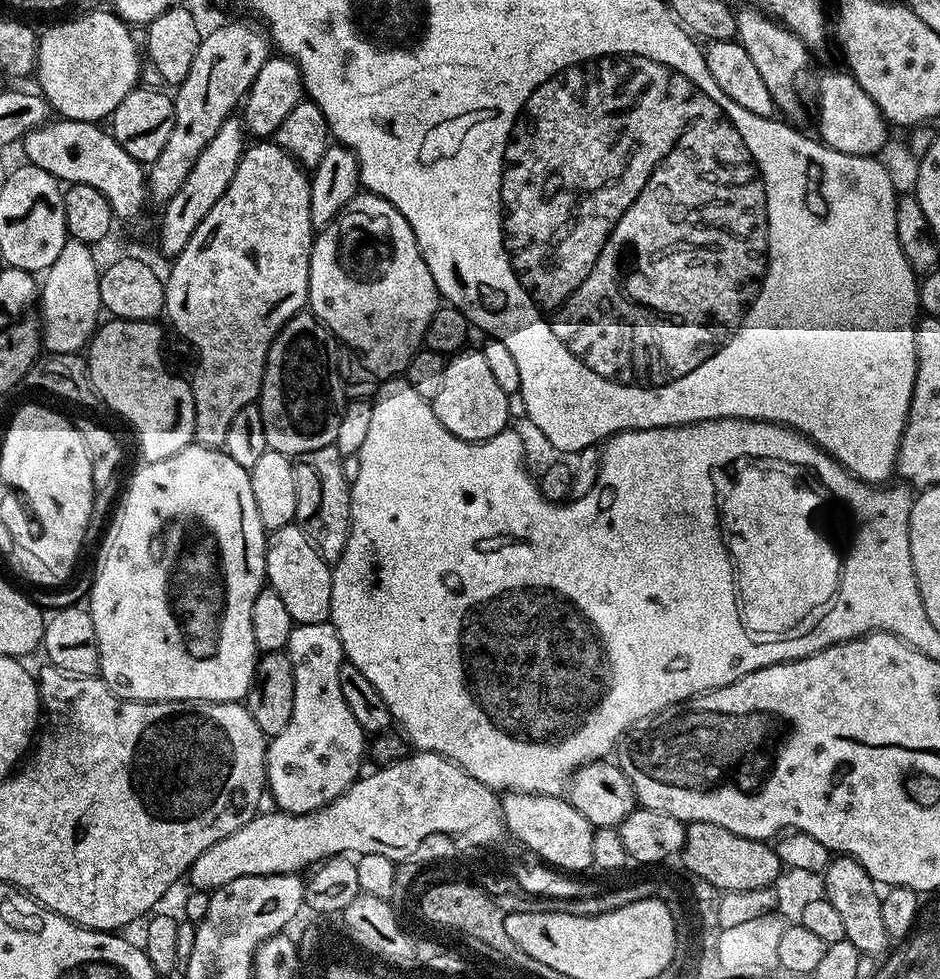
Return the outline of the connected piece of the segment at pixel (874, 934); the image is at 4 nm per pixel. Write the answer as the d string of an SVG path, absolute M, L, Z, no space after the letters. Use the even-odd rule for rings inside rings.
M843 854L833 855L829 859L823 870L822 879L823 899L828 900L839 915L842 927L846 929L844 939L852 943L860 951L861 956L883 957L889 951L890 941L886 934L886 926L882 923L882 896L876 881L870 878L870 874L866 874L864 867L853 856Z

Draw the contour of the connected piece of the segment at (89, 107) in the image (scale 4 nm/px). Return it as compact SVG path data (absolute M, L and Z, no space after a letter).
M115 11L88 12L77 20L64 20L53 28L48 28L38 36L35 75L40 75L40 88L45 100L56 108L66 120L91 120L100 122L111 117L112 111L137 87L140 76L140 58L136 54L136 44L132 41L129 25L116 15Z

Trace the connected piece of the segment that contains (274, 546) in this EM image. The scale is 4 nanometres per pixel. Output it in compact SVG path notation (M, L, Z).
M295 523L275 529L267 537L264 553L264 570L267 583L282 598L290 618L296 624L325 622L332 614L332 568L310 546L306 534Z

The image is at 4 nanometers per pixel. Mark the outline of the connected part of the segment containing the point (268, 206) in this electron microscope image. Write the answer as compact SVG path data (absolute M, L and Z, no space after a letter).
M252 143L240 155L226 194L210 206L210 214L202 218L190 242L171 261L172 269L164 280L164 312L196 347L200 359L200 369L190 380L196 411L195 439L209 446L223 445L234 414L259 397L270 341L308 303L308 266L314 239L310 218L312 181L309 173L276 143Z

